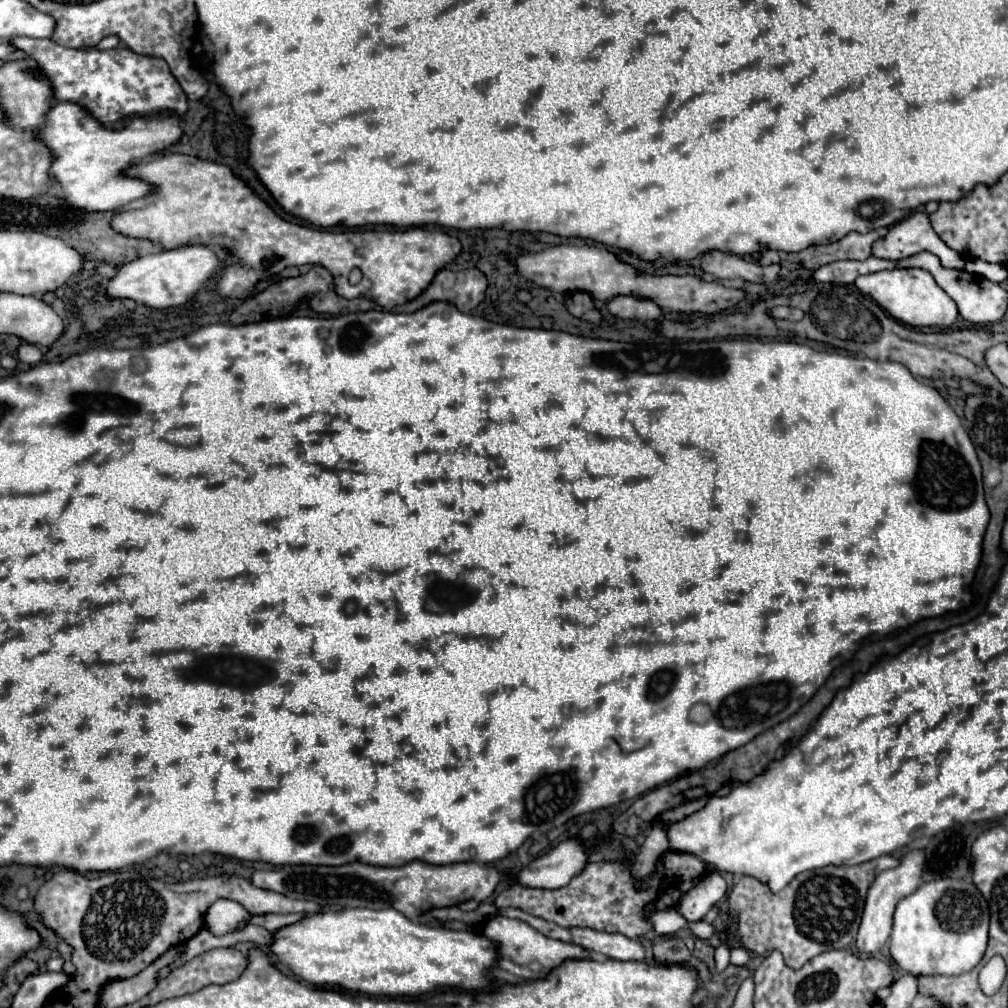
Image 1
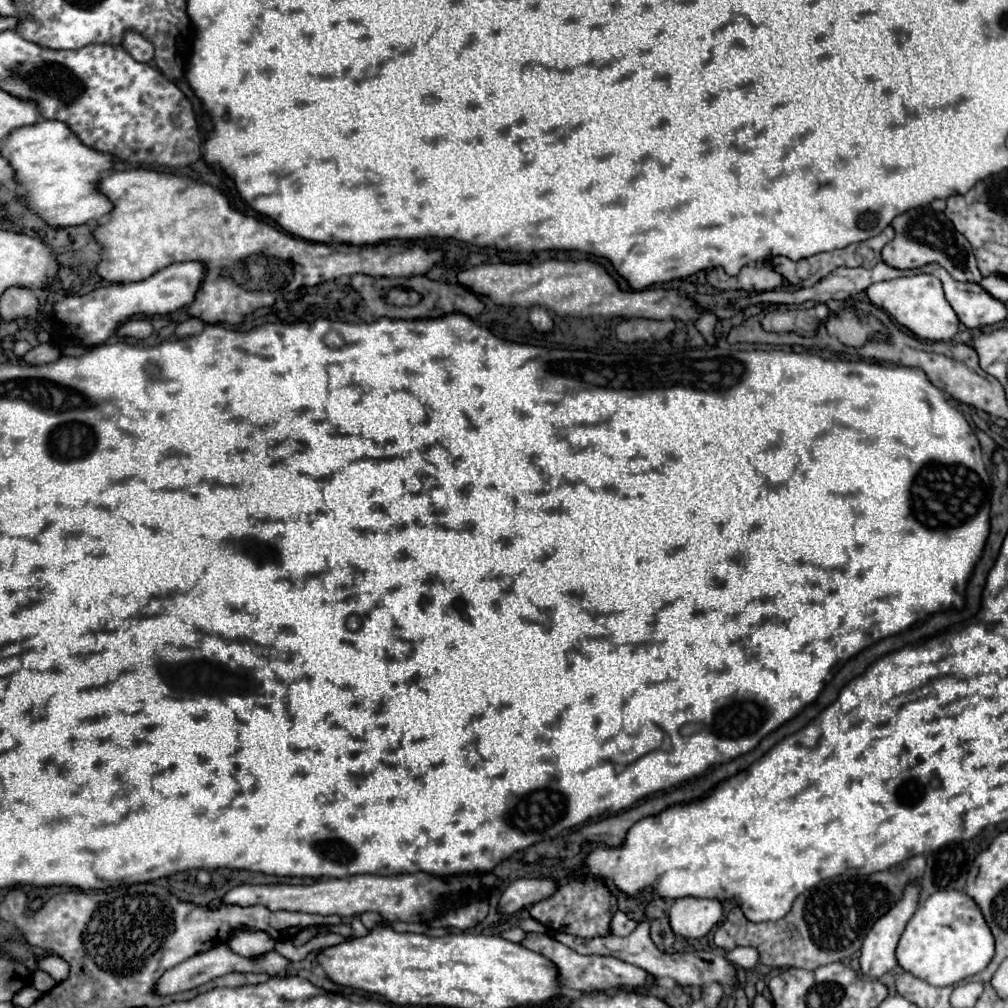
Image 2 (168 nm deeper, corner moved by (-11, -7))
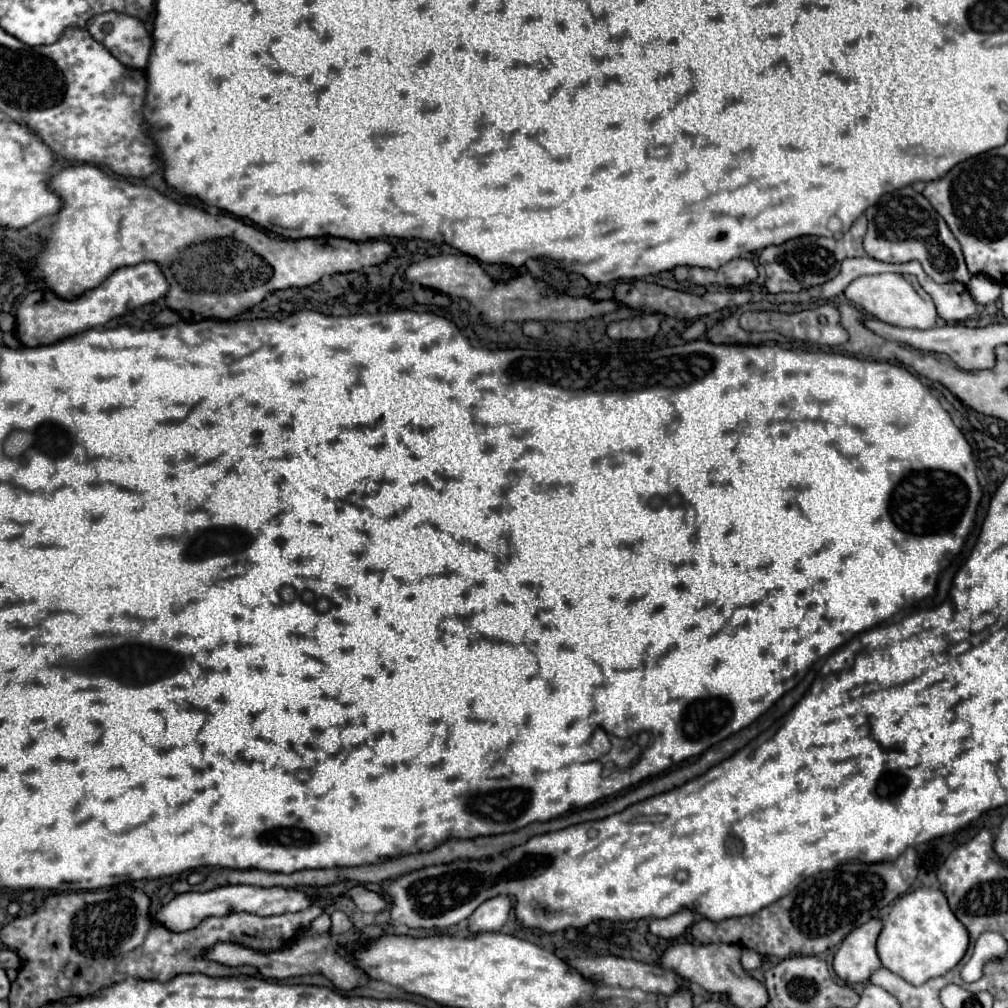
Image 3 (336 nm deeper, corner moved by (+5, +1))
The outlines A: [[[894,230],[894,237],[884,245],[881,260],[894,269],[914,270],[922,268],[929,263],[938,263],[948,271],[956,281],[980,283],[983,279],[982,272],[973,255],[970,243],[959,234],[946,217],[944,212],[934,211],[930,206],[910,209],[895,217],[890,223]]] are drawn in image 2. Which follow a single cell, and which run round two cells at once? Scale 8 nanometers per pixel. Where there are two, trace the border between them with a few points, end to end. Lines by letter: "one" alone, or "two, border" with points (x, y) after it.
A: one

